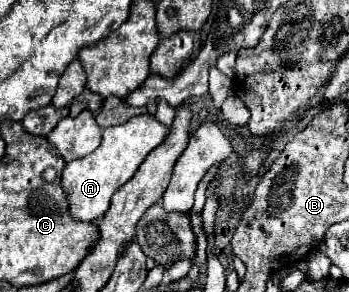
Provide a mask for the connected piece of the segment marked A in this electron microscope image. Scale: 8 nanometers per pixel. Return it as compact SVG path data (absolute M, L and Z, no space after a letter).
M149 113L131 117L123 125L107 127L103 131L101 145L93 153L85 155L81 159L69 161L63 169L61 183L63 183L63 189L67 191L71 217L79 219L79 221L95 221L95 219L103 217L103 213L109 209L111 195L133 177L133 173L143 163L147 153L153 151L159 143L163 143L167 133L169 133L169 127L161 125Z

